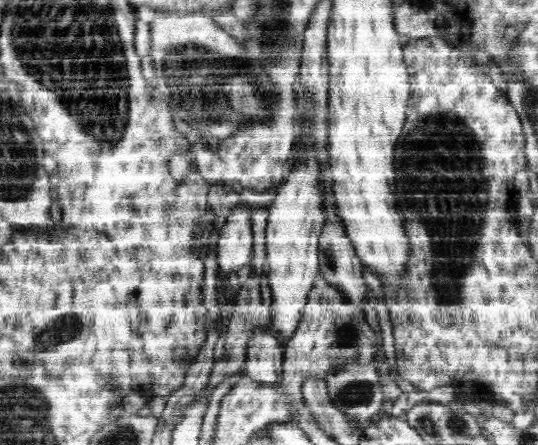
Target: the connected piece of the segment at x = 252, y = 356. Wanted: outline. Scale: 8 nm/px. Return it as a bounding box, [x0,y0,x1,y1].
[240,331,290,384]

